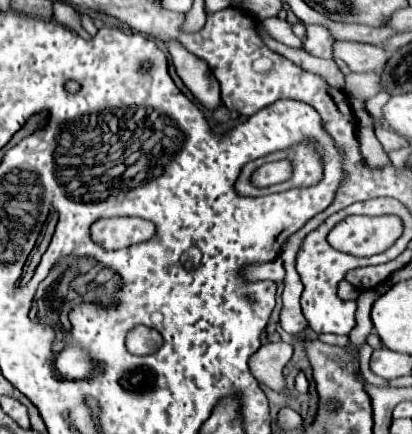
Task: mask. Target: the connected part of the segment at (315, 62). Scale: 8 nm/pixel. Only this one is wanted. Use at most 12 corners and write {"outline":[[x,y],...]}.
{"outline":[[258,31],[272,51],[306,71],[322,75],[332,87],[344,89],[344,73],[332,59],[320,59],[304,49],[270,39]]}

